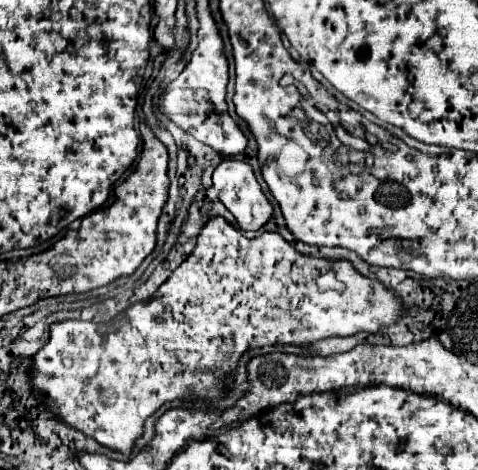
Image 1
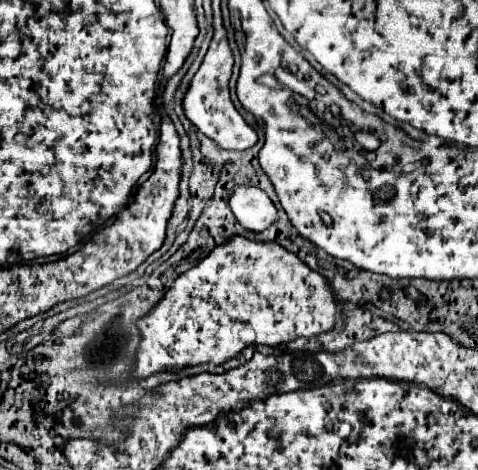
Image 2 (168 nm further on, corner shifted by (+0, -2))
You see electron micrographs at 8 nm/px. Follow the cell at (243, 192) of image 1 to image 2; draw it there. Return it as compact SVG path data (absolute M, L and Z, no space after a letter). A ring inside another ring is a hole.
M254 186L238 188L238 192L230 196L230 208L236 220L246 230L252 230L252 232L266 230L278 218L272 200L260 188L254 188Z

